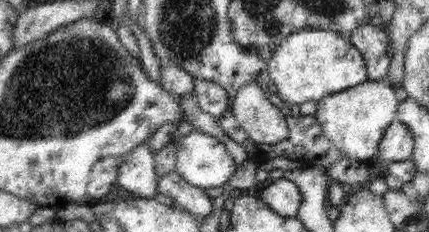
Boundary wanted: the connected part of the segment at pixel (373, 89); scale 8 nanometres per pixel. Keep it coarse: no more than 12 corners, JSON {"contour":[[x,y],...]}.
{"contour":[[384,80],[321,98],[343,156],[371,163],[398,103]]}

